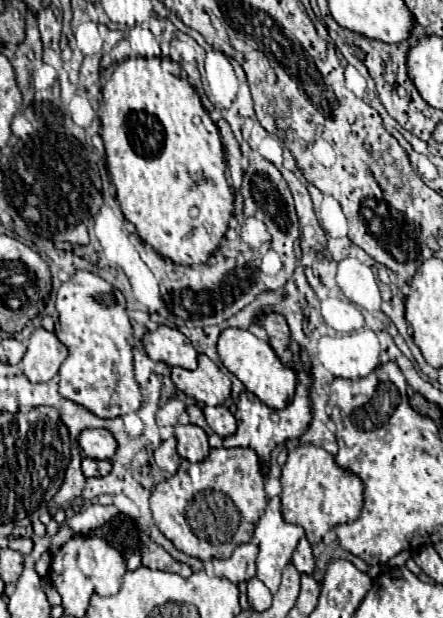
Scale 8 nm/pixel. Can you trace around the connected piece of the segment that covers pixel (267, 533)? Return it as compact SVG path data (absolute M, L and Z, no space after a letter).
M269 500L267 510L255 528L255 540L259 542L257 578L271 590L271 594L277 592L281 572L291 562L291 554L303 536L305 532L301 526L283 520L281 500Z

